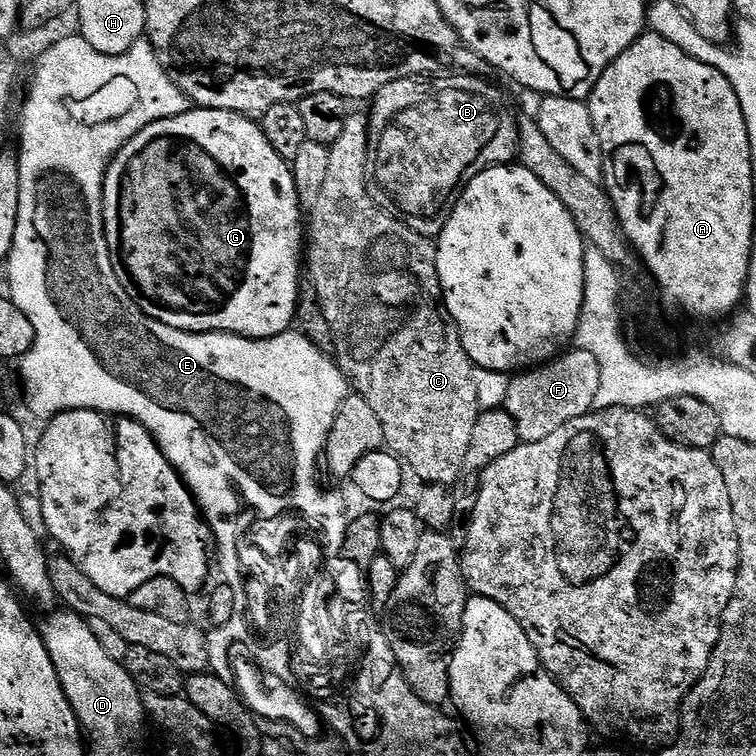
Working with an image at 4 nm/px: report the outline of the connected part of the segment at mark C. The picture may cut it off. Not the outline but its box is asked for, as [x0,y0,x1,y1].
[306,115,482,485]

